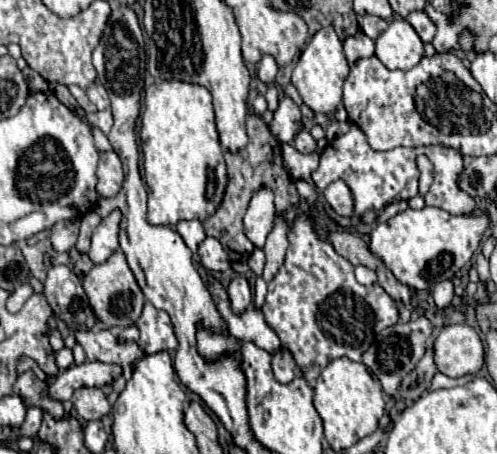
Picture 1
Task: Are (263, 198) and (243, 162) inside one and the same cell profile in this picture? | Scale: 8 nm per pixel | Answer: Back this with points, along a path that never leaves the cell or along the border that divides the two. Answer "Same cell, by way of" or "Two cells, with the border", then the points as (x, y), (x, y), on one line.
Two cells, with the border (255, 247), (246, 237), (243, 228), (243, 218), (245, 217), (253, 192), (258, 187), (268, 186), (274, 192), (277, 214)

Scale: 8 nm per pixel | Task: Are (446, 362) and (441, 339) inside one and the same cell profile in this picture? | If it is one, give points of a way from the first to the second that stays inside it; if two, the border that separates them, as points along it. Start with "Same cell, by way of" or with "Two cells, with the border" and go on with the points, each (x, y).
Same cell, by way of (441, 351)

